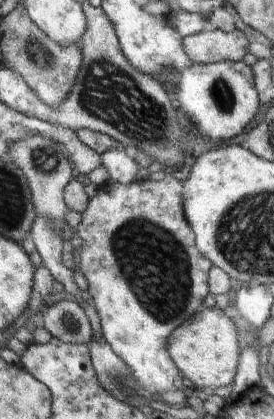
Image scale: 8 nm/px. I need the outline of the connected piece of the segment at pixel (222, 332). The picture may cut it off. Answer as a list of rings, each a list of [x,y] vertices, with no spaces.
[[[217,306],[205,307],[172,331],[167,353],[183,376],[194,384],[195,390],[206,386],[215,389],[232,384],[241,353],[240,342],[239,332],[230,315]]]

